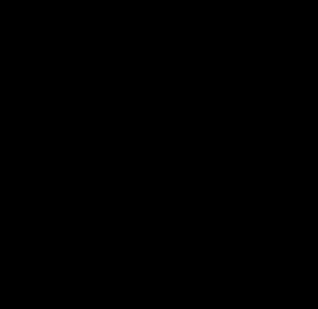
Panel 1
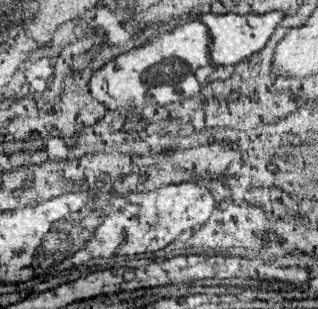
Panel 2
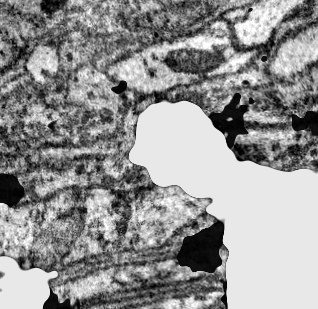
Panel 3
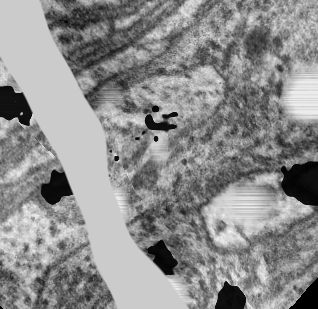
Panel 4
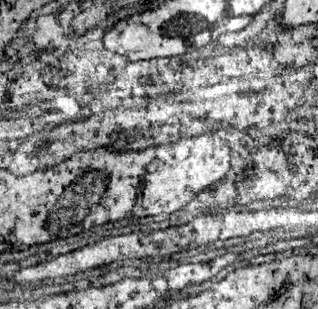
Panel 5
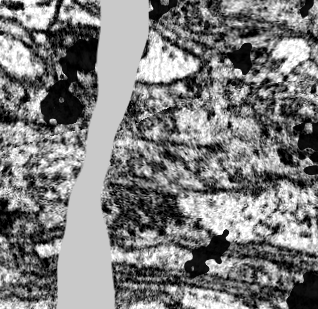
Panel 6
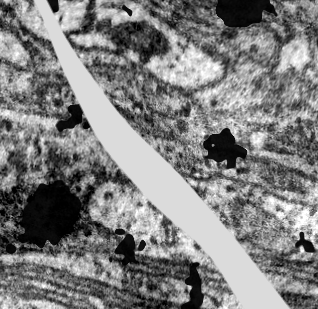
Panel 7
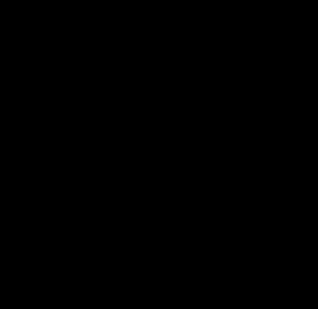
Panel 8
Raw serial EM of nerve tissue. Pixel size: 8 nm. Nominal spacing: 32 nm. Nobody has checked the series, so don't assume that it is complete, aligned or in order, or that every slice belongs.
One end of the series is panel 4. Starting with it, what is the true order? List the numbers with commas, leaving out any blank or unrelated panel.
4, 2, 5, 7, 3, 6

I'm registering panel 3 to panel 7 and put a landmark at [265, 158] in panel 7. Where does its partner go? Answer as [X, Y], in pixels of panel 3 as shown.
[59, 152]

